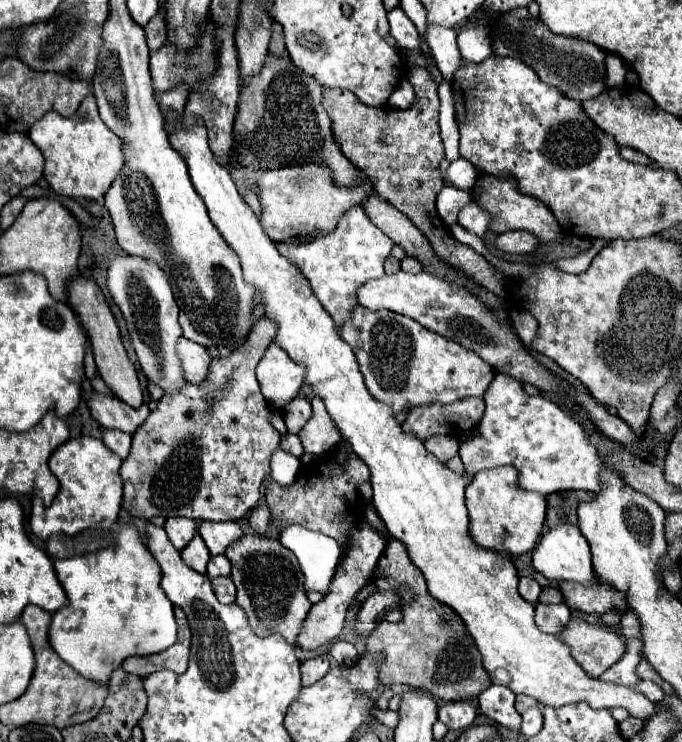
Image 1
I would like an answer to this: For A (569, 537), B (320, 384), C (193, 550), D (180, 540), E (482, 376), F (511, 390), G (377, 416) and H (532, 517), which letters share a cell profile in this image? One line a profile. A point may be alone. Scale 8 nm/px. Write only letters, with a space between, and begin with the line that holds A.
A
B G
C
D
E
F
H

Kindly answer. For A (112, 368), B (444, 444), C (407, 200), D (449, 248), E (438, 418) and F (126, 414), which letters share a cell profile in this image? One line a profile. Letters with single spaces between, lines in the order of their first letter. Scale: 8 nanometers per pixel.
A
B
C D
E
F

